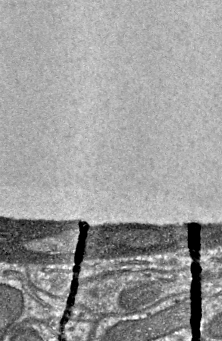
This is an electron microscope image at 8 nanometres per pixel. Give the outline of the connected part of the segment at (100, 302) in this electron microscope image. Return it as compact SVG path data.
M180 269L171 272L154 270L125 271L121 273L108 274L100 279L81 279L79 281L90 281L89 303L90 311L96 311L100 317L109 314L129 314L144 311L160 301L183 292L189 292L195 283L206 278L204 271L199 269Z

